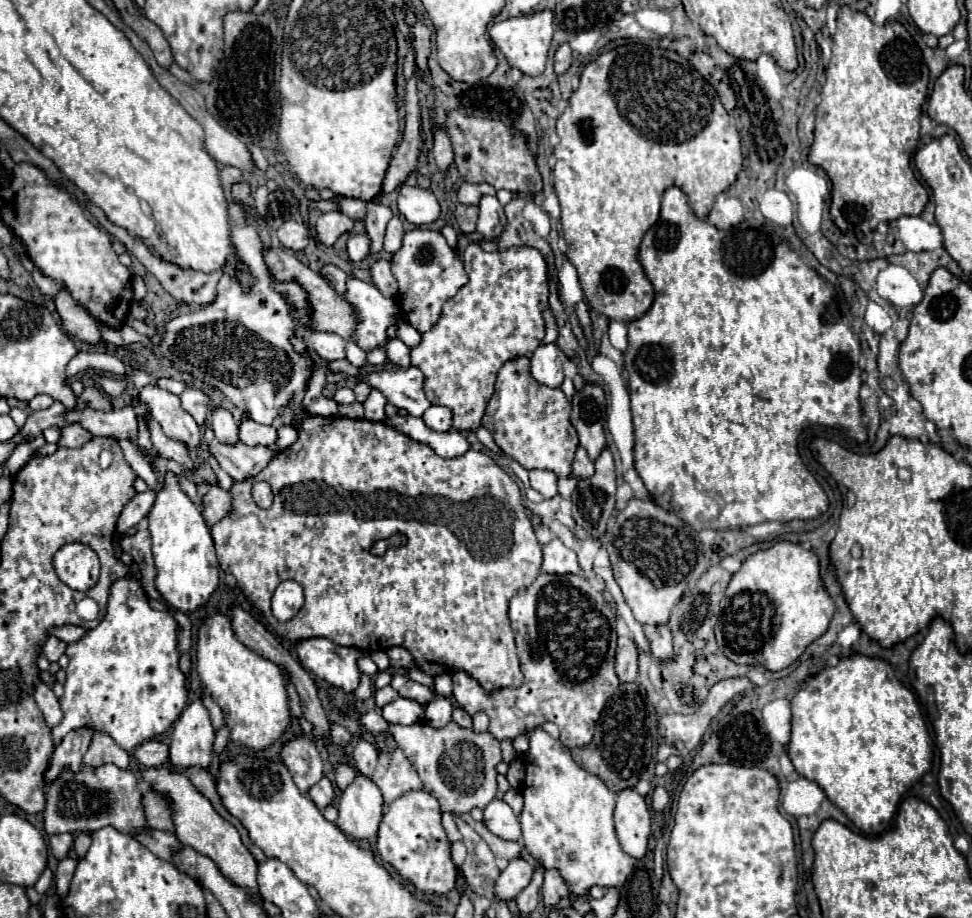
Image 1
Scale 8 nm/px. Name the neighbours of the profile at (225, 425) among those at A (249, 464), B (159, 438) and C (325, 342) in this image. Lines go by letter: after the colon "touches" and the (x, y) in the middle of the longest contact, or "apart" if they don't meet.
A: touches (219, 440)
B: apart
C: apart

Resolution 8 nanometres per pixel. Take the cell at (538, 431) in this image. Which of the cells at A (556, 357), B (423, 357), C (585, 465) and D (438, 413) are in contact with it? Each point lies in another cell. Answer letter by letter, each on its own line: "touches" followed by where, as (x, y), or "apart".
A: touches (535, 379)
B: touches (495, 382)
C: touches (573, 459)
D: apart

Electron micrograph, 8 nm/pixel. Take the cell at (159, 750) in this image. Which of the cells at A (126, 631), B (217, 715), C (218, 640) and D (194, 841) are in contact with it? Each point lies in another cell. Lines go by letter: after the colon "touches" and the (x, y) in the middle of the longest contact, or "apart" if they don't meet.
A: touches (143, 743)
B: apart
C: apart
D: touches (155, 766)

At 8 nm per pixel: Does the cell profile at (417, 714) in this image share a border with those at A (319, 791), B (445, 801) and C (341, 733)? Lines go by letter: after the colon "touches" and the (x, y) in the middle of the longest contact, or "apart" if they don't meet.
A: apart
B: touches (406, 724)
C: apart

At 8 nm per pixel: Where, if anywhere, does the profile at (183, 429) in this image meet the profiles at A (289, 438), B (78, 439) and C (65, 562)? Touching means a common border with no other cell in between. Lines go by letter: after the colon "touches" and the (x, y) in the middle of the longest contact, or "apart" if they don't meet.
A: apart
B: apart
C: apart

